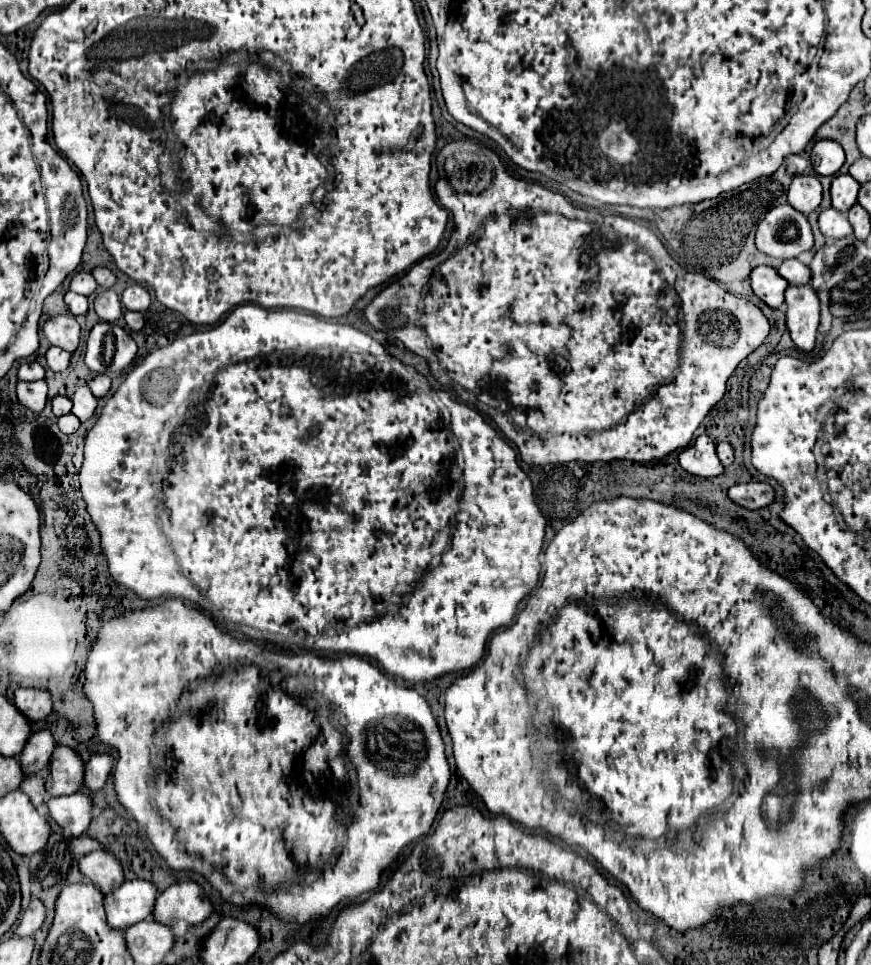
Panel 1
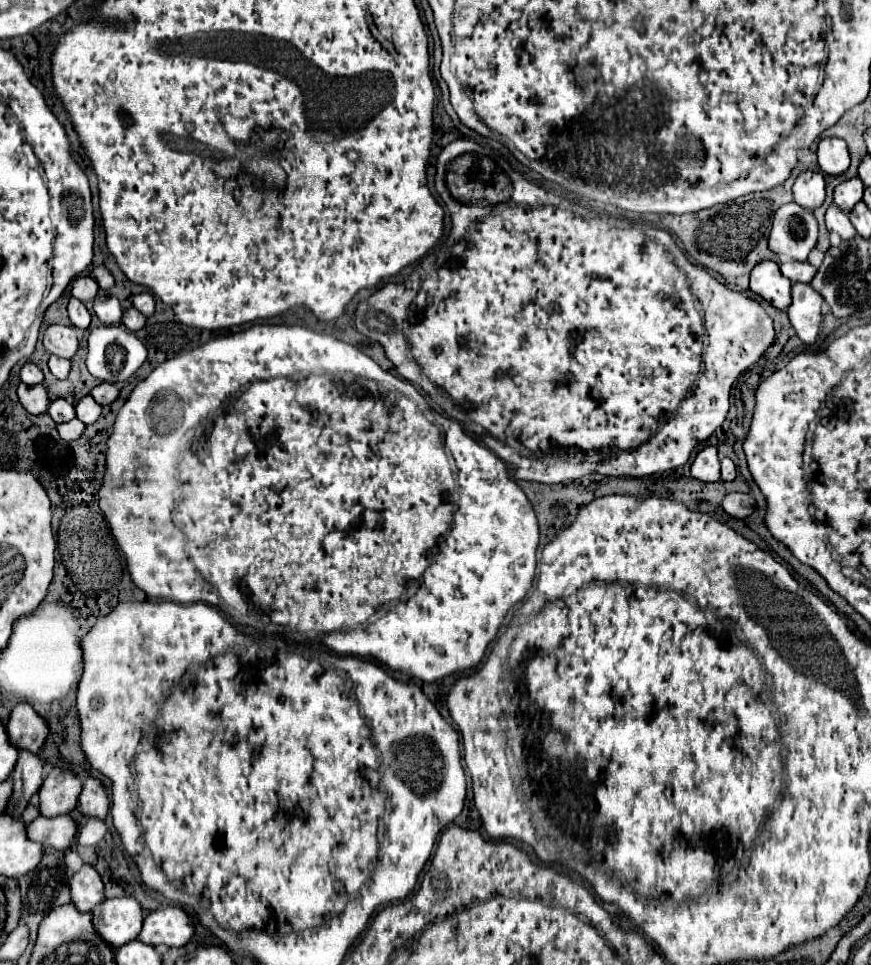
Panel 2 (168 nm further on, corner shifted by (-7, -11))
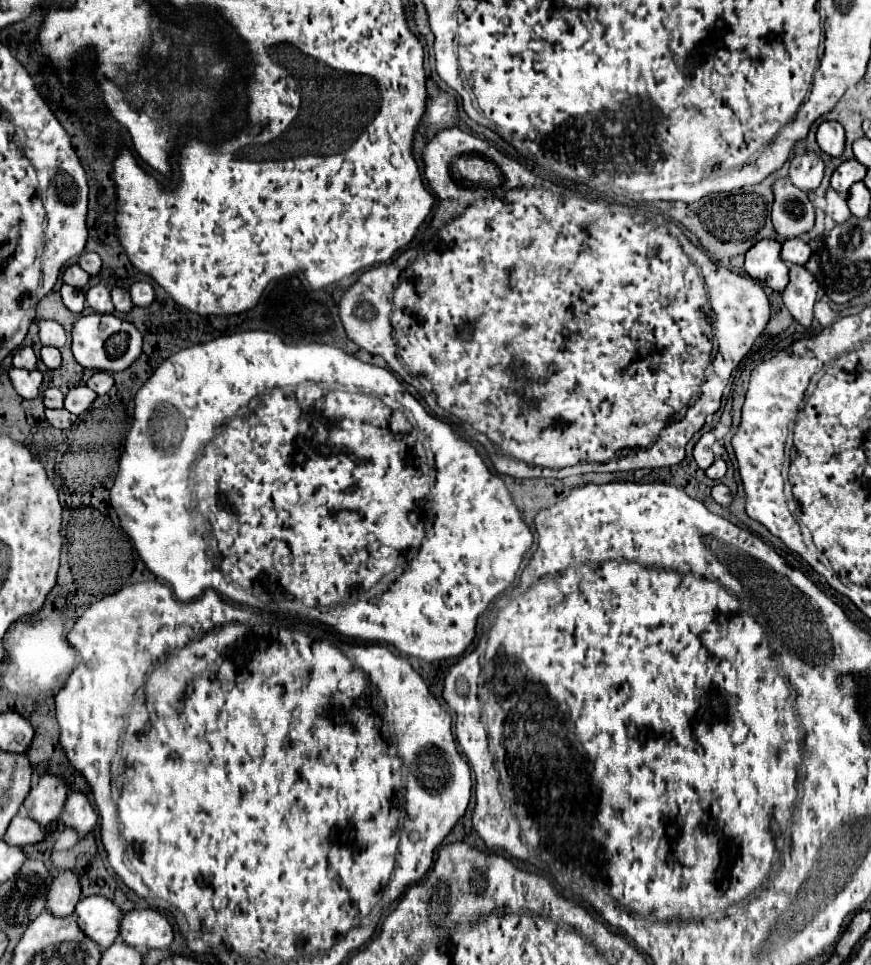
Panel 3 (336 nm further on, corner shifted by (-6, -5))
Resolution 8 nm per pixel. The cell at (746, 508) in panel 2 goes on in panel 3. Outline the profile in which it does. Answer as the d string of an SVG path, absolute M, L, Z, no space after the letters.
M715 485L713 489L711 489L711 495L713 495L713 499L719 503L719 505L723 505L723 507L727 507L727 505L731 505L733 503L733 495L731 495L731 491L729 491L729 487L727 485Z

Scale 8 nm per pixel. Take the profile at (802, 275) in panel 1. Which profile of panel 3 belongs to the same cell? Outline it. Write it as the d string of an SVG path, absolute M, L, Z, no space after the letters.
M787 239L781 247L781 259L787 265L805 265L811 257L811 247L801 239Z

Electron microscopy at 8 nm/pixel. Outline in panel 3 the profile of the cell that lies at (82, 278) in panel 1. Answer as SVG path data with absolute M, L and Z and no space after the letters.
M73 263L73 265L69 265L67 269L65 269L65 273L63 273L63 283L67 283L67 285L71 285L71 287L85 287L87 283L89 283L89 275L77 265L77 263Z

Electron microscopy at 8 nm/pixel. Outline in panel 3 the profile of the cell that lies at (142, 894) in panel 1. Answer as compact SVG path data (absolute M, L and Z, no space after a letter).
M91 895L83 897L75 909L79 917L79 927L89 935L93 941L99 943L101 949L113 945L119 937L119 925L123 919L123 911L107 897Z

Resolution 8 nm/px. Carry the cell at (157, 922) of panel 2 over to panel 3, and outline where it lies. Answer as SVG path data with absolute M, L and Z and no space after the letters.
M135 909L121 919L121 939L137 949L165 949L173 941L173 927L157 909Z

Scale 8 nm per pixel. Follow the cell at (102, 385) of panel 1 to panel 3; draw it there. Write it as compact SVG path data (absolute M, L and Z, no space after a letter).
M97 371L89 381L87 385L97 393L97 395L105 395L109 393L109 389L113 387L113 377L109 373L103 373L103 371Z

